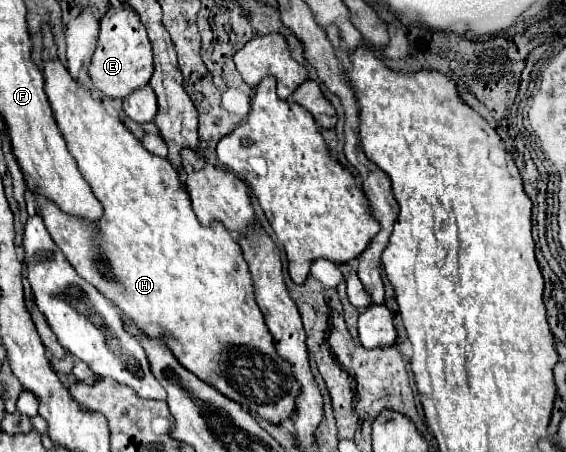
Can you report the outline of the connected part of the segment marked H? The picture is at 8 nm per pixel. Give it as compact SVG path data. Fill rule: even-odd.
M43 26L45 50L43 50L43 76L45 94L53 108L53 116L59 124L67 148L77 162L79 172L89 182L93 194L103 204L103 218L97 226L91 226L79 218L63 214L49 200L35 196L39 204L41 218L51 232L55 244L63 250L67 260L73 264L79 276L91 282L103 296L115 302L137 326L141 326L149 336L159 336L165 332L165 342L173 350L175 358L191 370L203 382L215 386L227 398L249 408L249 412L259 414L271 424L281 424L295 414L295 400L299 396L299 382L291 376L291 364L275 352L273 336L263 320L263 314L255 302L253 282L243 260L241 248L219 224L203 228L199 224L187 188L179 182L179 174L169 160L149 154L141 142L123 126L117 116L111 116L101 102L97 102L91 92L81 88L67 68L57 58L57 48L53 44L53 34ZM97 256L107 258L109 270L117 282L107 280L97 268Z

